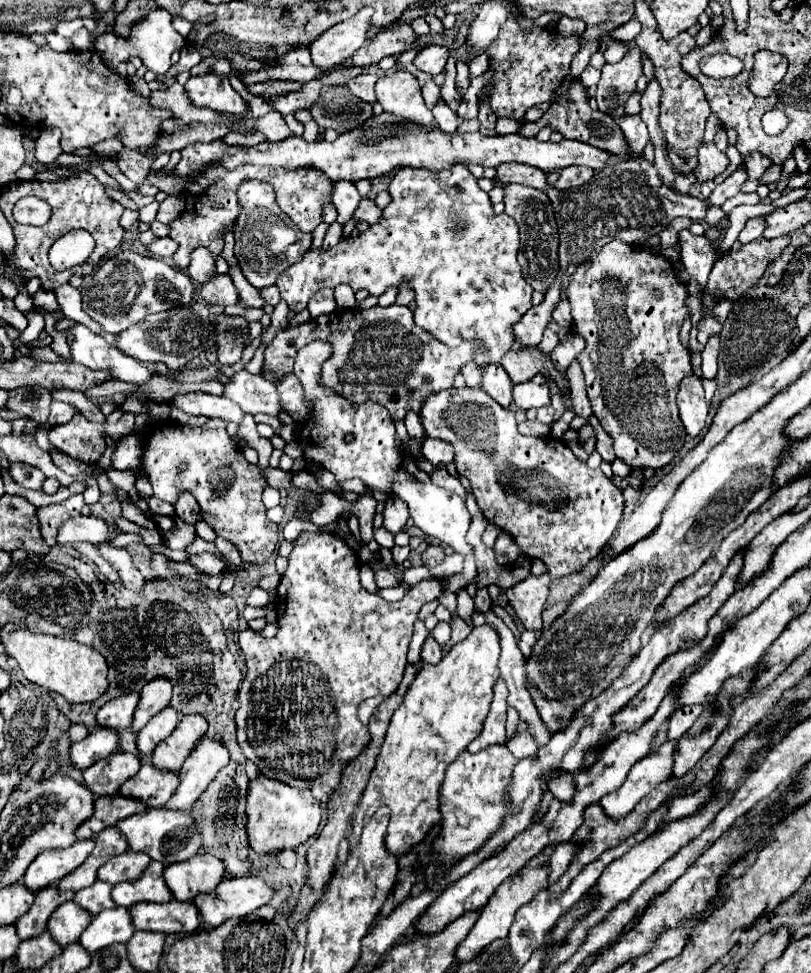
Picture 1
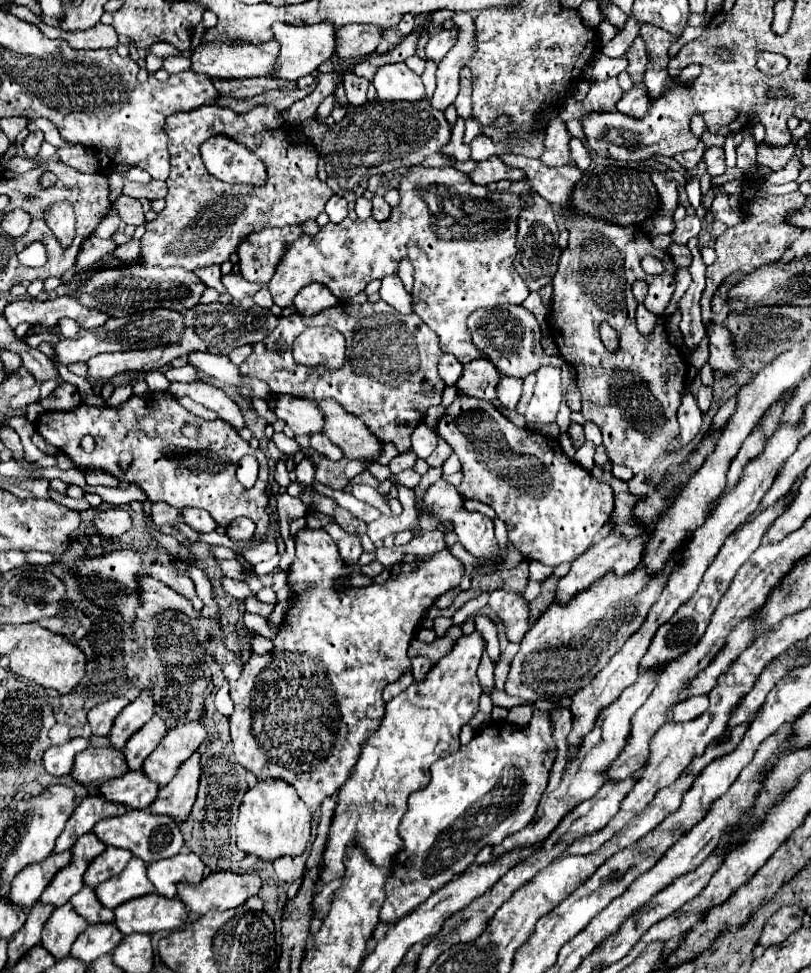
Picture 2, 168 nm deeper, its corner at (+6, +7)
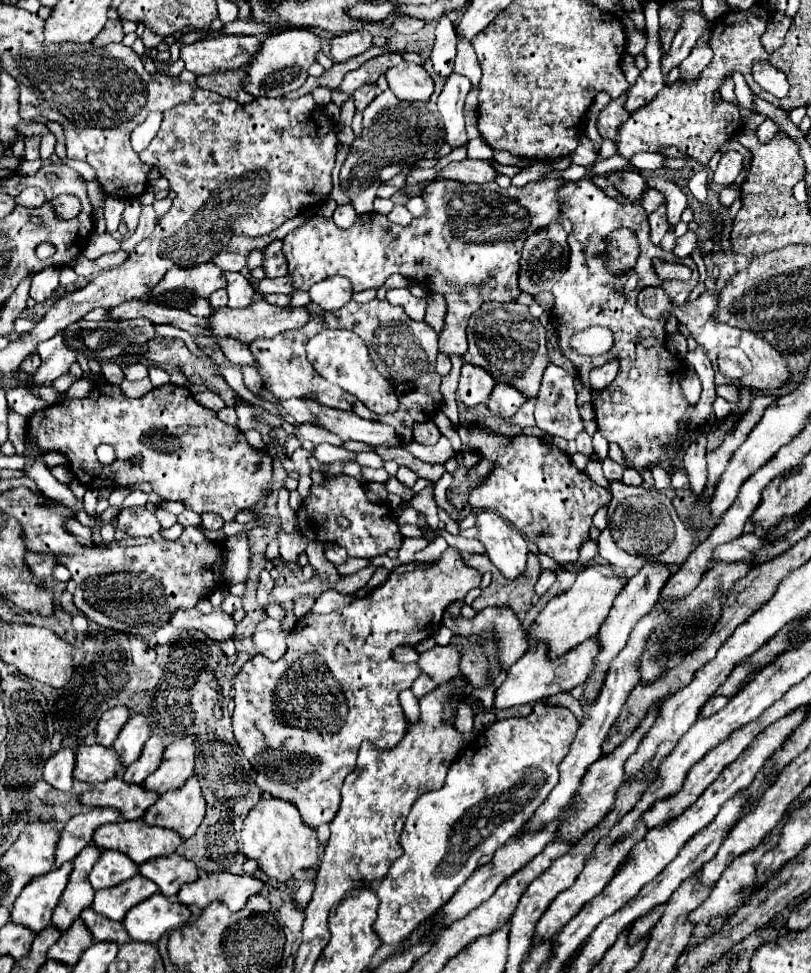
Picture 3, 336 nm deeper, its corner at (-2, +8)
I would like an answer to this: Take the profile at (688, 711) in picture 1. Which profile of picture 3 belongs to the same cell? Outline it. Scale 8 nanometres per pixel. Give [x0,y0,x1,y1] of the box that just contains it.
[699,696,729,718]

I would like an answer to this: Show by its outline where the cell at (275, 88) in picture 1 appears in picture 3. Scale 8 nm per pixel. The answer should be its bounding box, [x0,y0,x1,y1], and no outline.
[199,70,255,104]

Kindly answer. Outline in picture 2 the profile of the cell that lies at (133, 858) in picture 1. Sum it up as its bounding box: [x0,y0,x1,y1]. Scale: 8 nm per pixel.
[83,847,133,887]

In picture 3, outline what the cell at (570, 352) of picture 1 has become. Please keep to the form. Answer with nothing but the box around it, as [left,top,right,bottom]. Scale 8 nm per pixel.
[535,364,583,440]

